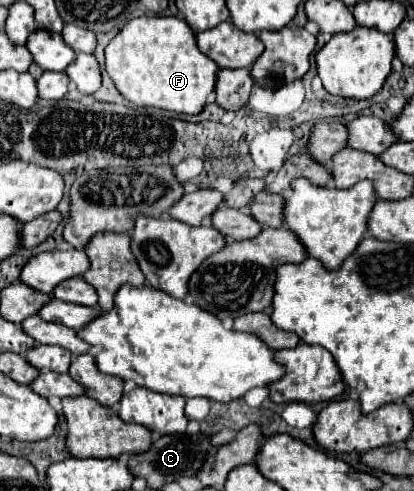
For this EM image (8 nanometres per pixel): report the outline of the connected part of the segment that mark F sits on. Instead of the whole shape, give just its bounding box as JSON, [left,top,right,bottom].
[106,17,220,115]

